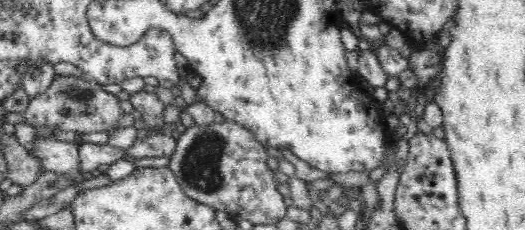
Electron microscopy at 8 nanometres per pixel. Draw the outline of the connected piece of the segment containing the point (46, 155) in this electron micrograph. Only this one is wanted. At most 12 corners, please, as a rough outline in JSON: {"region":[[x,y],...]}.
{"region":[[54,138],[34,140],[45,172],[75,176],[78,144]]}

